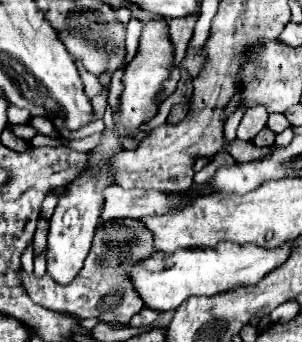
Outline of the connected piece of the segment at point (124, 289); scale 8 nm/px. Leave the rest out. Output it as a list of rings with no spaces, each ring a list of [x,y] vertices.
[[[108,220],[100,222],[92,240],[92,248],[88,258],[84,260],[82,270],[76,274],[76,278],[70,284],[58,284],[50,274],[36,276],[28,274],[22,268],[18,270],[18,278],[22,280],[22,286],[26,288],[28,296],[56,312],[68,312],[78,318],[100,318],[100,320],[118,320],[128,322],[134,314],[142,310],[142,298],[136,292],[132,280],[128,278],[128,268],[136,260],[150,258],[158,254],[154,248],[154,236],[152,232],[142,224],[142,220]]]

